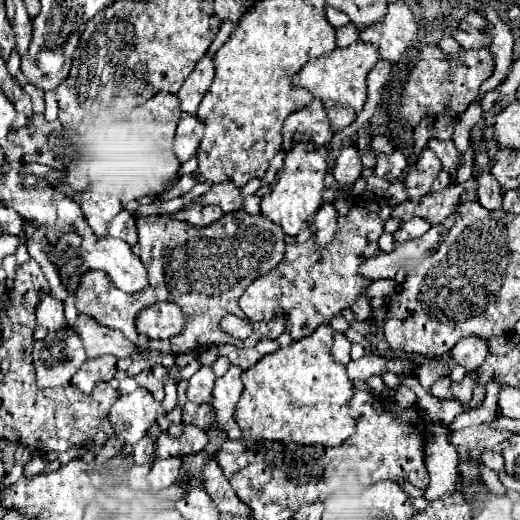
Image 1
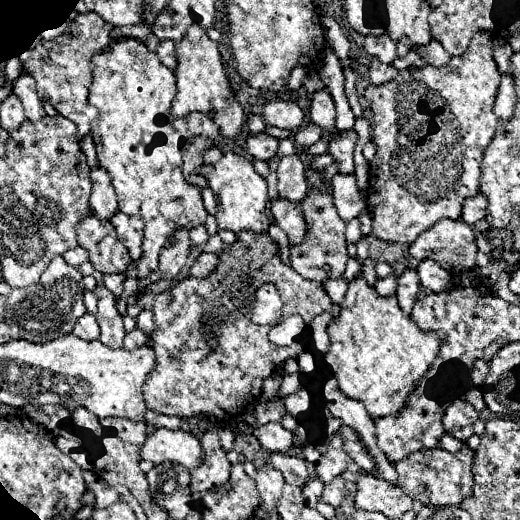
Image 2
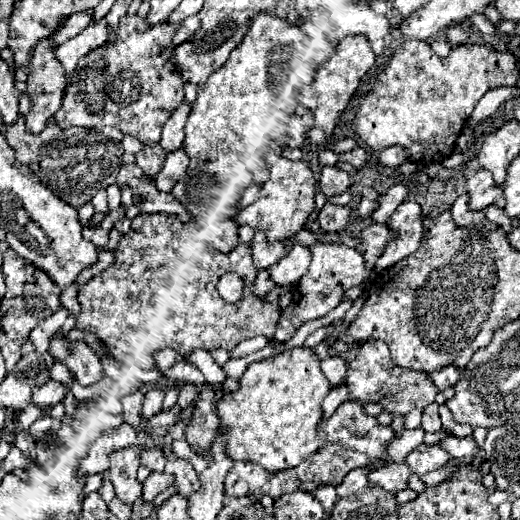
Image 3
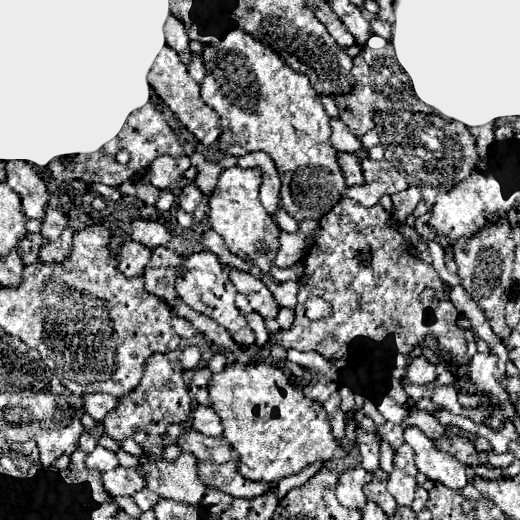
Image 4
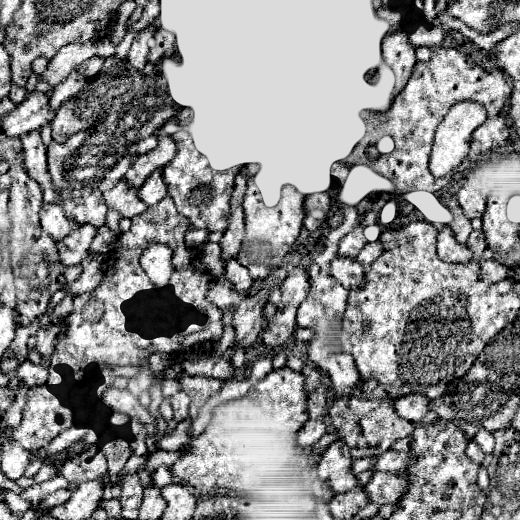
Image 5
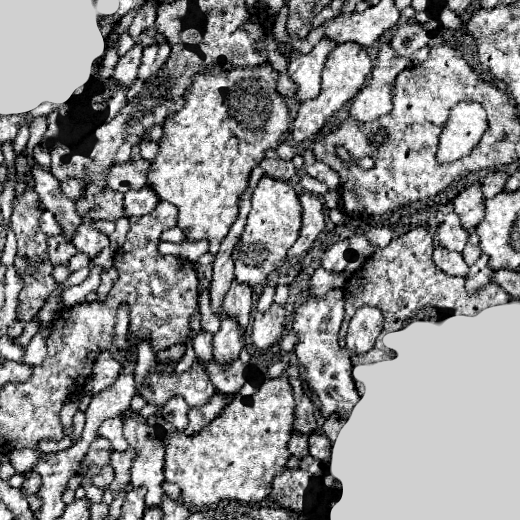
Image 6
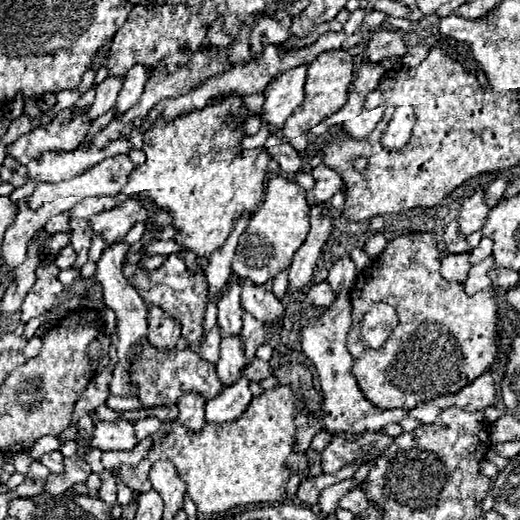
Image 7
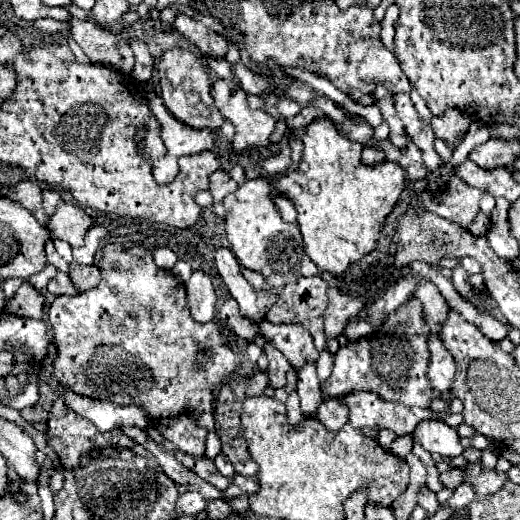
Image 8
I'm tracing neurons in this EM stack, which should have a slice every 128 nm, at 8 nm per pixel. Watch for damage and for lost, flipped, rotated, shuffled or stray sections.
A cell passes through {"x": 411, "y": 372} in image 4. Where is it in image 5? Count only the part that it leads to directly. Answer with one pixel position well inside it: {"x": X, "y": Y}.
{"x": 122, "y": 401}

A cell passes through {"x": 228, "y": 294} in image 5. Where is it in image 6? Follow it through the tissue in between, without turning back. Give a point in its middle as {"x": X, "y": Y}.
{"x": 210, "y": 324}

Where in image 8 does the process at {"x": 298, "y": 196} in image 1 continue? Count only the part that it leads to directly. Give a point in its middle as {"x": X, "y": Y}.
{"x": 258, "y": 239}

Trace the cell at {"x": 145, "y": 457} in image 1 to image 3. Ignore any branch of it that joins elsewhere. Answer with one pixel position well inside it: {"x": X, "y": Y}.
{"x": 132, "y": 406}

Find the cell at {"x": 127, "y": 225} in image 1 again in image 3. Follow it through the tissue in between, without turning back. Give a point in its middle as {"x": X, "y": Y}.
{"x": 96, "y": 236}

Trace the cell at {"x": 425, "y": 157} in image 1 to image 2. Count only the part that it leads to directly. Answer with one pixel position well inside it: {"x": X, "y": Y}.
{"x": 322, "y": 113}

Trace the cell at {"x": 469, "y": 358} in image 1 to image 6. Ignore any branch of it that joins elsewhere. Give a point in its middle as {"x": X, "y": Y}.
{"x": 329, "y": 369}

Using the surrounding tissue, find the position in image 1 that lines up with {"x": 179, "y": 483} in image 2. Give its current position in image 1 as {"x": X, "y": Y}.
{"x": 50, "y": 371}

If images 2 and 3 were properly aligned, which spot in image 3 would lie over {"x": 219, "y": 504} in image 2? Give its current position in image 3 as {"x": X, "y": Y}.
{"x": 64, "y": 418}

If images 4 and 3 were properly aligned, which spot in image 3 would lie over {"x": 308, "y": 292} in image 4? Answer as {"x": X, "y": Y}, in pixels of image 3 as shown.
{"x": 216, "y": 291}

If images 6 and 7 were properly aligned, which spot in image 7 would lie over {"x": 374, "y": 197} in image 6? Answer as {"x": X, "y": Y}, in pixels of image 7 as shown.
{"x": 387, "y": 195}

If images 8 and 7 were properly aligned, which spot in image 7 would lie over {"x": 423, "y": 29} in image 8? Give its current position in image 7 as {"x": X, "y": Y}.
{"x": 83, "y": 31}

